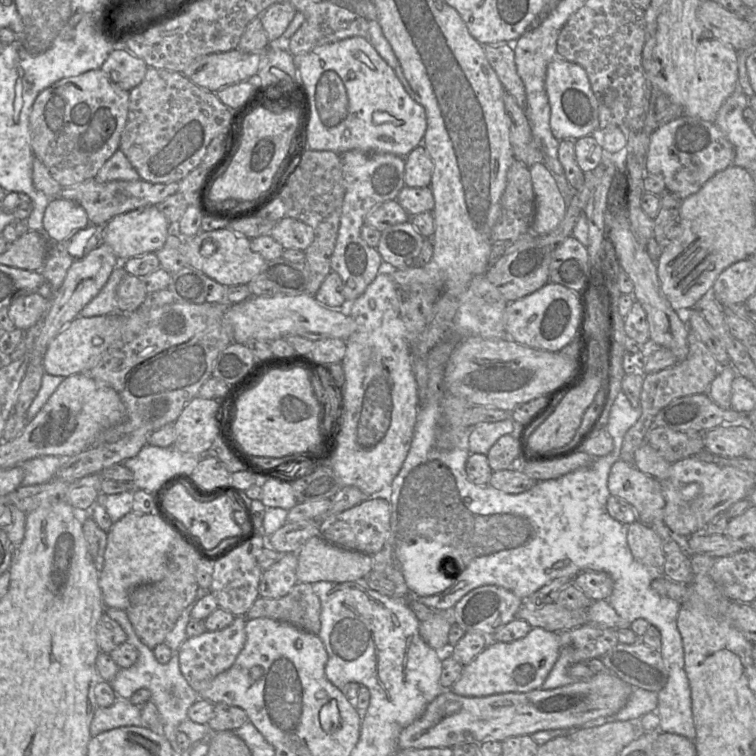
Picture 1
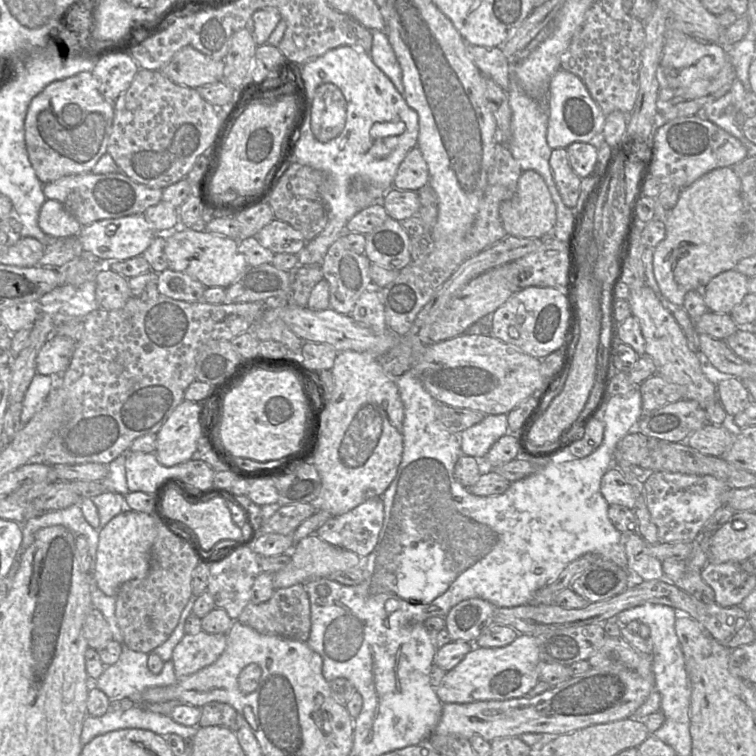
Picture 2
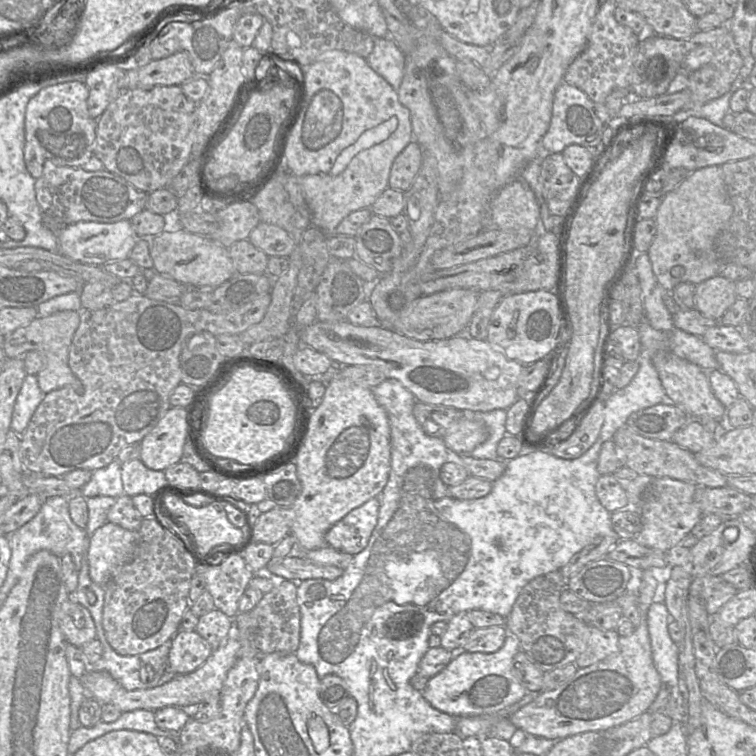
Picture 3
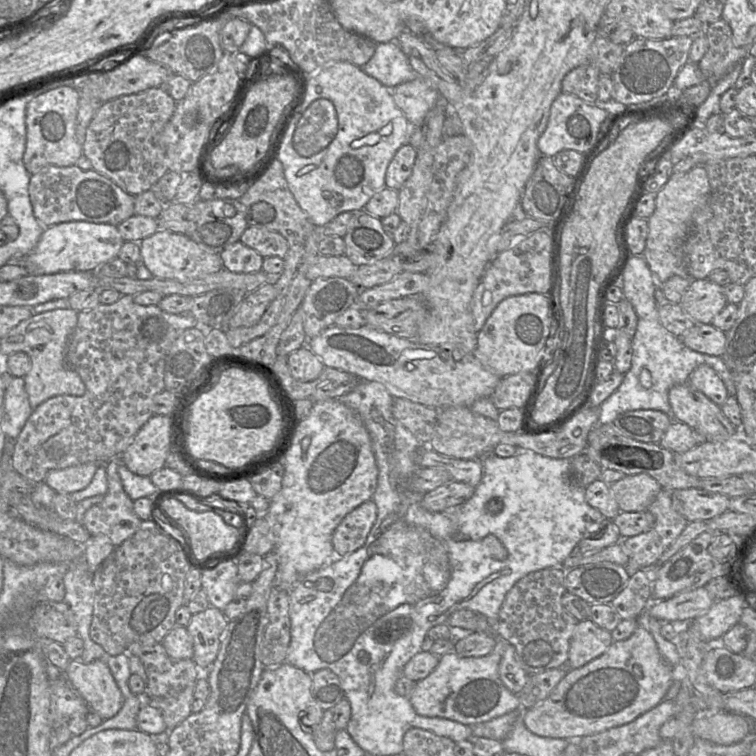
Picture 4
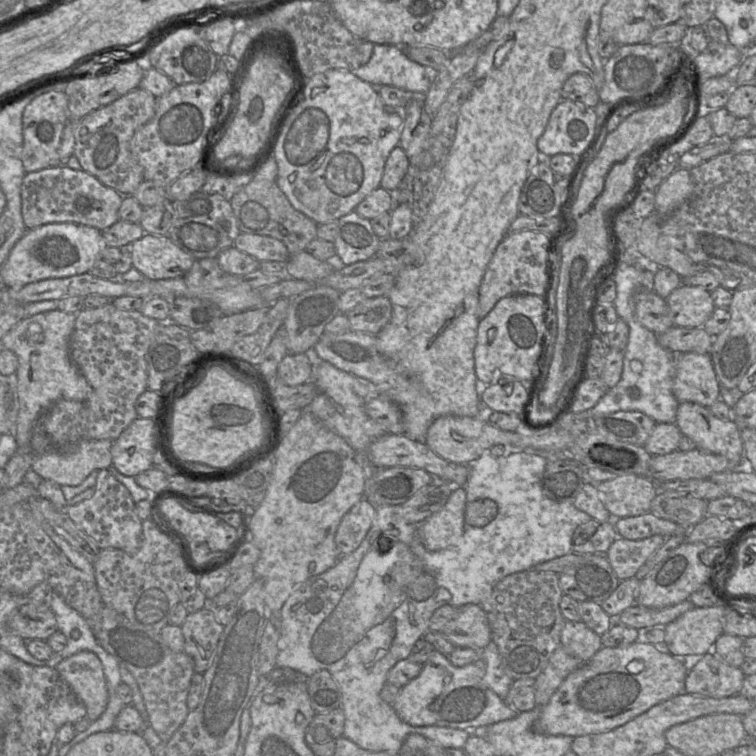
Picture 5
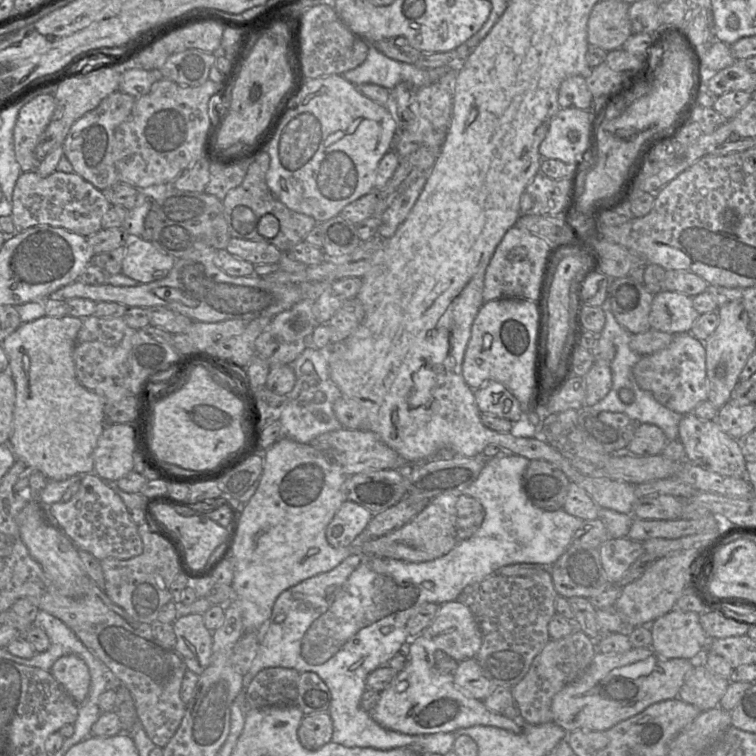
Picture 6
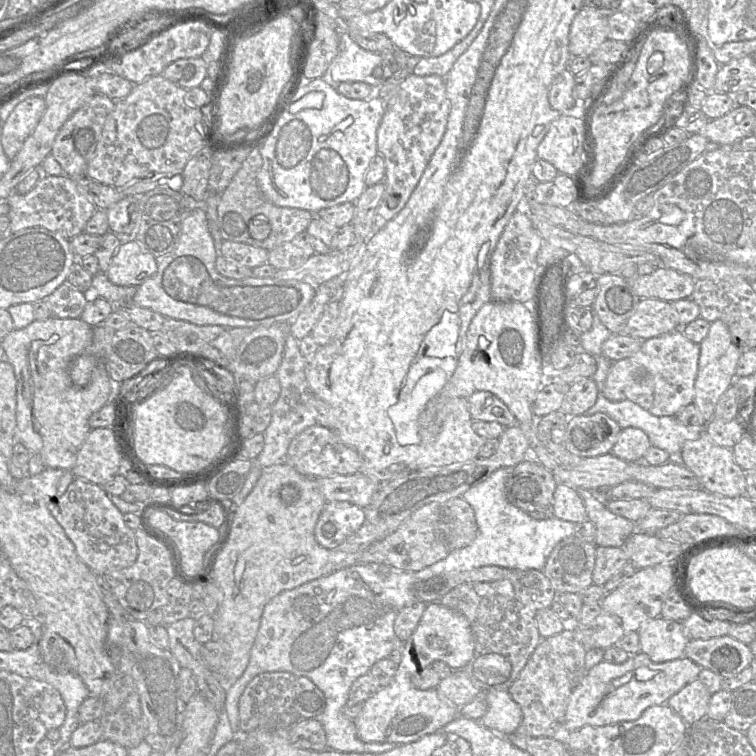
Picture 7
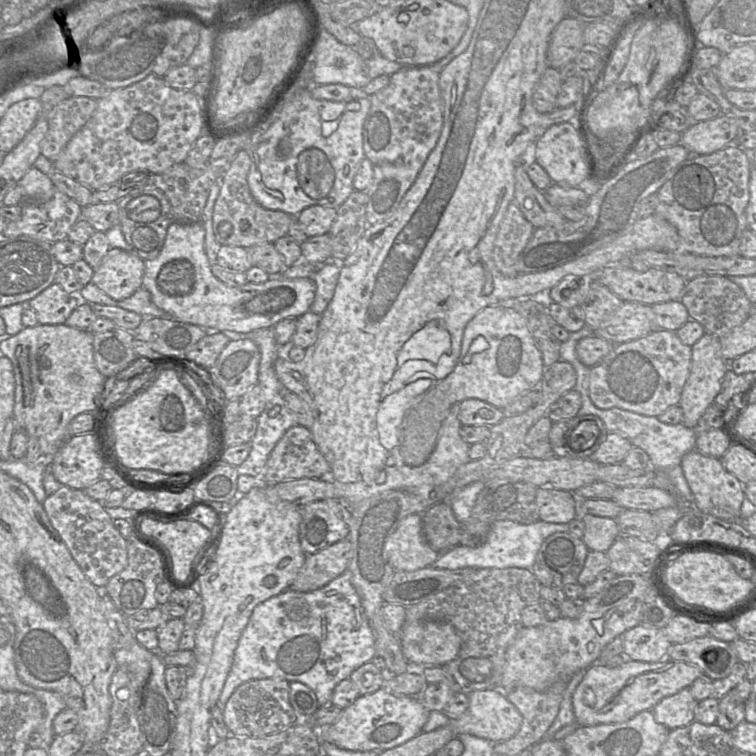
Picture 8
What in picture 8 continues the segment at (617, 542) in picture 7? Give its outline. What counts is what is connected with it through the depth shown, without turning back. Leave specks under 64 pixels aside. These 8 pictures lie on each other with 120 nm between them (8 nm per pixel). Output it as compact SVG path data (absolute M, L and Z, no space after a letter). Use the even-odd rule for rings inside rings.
M586 514L581 520L585 526L582 540L590 551L608 551L621 535L617 522L613 518Z

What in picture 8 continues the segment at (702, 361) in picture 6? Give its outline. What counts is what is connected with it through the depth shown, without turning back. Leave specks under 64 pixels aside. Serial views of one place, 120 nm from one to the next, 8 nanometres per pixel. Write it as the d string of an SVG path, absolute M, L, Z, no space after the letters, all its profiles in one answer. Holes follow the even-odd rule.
M654 329L641 338L616 344L602 361L590 368L589 397L600 409L620 408L656 417L670 406L679 404L684 384L689 377L691 360L691 346L683 344L676 332Z

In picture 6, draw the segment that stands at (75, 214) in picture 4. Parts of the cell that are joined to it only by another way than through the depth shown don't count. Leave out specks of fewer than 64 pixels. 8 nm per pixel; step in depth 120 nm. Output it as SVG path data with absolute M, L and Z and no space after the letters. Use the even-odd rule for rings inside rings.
M33 170L20 174L13 190L11 206L16 232L36 225L51 225L87 237L102 229L102 218L112 205L101 190L75 172L55 170L50 175L41 177Z

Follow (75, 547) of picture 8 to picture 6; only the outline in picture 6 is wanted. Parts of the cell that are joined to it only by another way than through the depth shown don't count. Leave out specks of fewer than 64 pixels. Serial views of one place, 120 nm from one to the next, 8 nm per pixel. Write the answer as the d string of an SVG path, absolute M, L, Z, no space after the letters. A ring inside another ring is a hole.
M94 472L81 481L78 491L67 502L47 508L48 518L59 527L77 549L91 553L99 561L106 558L127 560L143 552L143 543L123 500Z

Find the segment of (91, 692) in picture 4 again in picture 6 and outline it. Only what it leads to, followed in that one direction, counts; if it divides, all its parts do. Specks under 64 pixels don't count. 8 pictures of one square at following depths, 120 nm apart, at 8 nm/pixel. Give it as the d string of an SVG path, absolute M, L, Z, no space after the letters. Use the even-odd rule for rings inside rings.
M63 656L53 664L50 672L77 704L86 700L91 677L88 666L80 657Z

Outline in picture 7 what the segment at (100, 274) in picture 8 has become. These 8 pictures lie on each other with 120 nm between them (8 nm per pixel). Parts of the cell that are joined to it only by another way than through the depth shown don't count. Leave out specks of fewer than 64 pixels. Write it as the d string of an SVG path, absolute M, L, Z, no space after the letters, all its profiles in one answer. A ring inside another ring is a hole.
M132 240L121 243L105 274L115 285L138 287L156 271L157 259Z

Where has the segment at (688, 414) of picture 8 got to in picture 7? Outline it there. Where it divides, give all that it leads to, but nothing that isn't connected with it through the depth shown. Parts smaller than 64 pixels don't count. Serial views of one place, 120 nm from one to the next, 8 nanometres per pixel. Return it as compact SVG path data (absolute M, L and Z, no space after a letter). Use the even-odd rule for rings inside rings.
M721 320L711 323L709 332L699 344L700 356L694 385L693 404L701 411L707 421L713 418L716 404L721 395L732 385L736 378L736 367L744 348L734 342L727 325Z

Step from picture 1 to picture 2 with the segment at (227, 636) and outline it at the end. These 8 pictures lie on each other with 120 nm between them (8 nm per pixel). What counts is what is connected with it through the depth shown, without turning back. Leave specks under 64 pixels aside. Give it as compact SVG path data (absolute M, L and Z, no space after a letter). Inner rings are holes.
M203 630L194 635L185 633L172 654L174 671L177 678L187 677L214 663L225 650L226 641L226 634L210 634Z

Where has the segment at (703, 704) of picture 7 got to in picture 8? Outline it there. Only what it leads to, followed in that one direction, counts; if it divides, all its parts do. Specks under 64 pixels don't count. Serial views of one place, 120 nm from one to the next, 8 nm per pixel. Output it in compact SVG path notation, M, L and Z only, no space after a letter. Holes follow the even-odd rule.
M689 687L662 699L653 709L655 720L669 730L684 727L695 721L695 710L698 705Z

